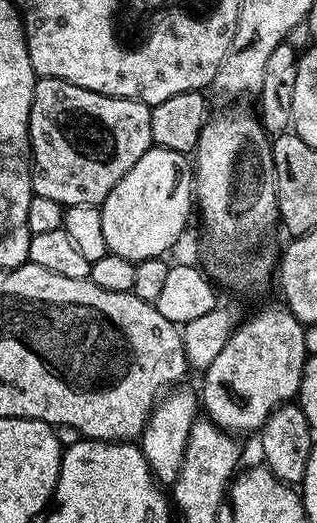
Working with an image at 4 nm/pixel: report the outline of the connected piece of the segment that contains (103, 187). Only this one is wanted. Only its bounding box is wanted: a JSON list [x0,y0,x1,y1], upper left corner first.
[29,78,152,208]

